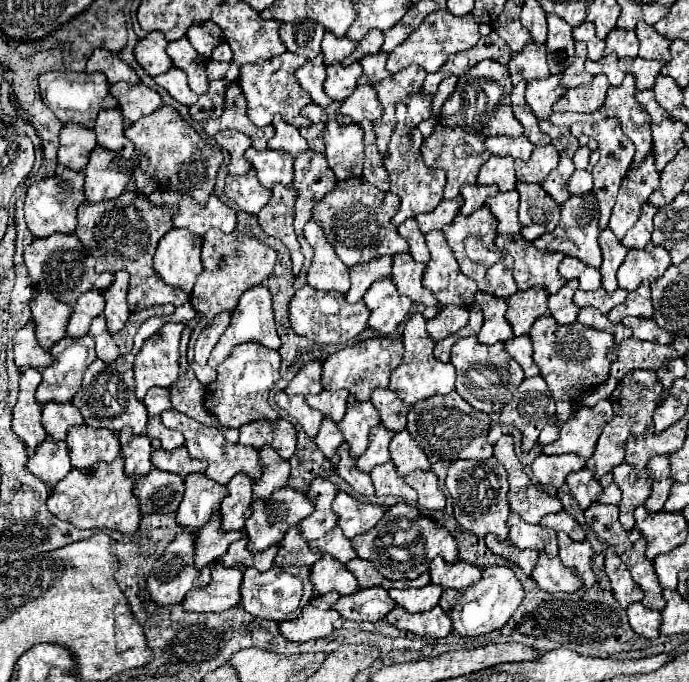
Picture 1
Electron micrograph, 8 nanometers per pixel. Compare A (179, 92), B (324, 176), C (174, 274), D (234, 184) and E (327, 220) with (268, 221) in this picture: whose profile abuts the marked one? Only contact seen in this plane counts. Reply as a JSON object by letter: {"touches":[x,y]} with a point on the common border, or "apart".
{"A":"apart","B":{"touches":[295,230]},"C":"apart","D":{"touches":[266,203]},"E":"apart"}

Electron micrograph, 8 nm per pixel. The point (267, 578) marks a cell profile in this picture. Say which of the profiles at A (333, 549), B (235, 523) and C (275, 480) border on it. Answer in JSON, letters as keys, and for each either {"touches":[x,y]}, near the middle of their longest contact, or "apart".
{"A":"apart","B":"apart","C":"apart"}

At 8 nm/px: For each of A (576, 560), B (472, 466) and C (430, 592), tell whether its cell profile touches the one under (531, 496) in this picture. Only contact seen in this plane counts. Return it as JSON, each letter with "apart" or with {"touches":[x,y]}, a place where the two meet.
{"A":"apart","B":{"touches":[507,479]},"C":"apart"}

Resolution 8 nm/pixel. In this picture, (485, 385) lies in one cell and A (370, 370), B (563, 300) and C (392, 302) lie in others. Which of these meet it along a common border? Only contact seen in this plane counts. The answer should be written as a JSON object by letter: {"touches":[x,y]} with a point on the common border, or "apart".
{"A":"apart","B":"apart","C":"apart"}

